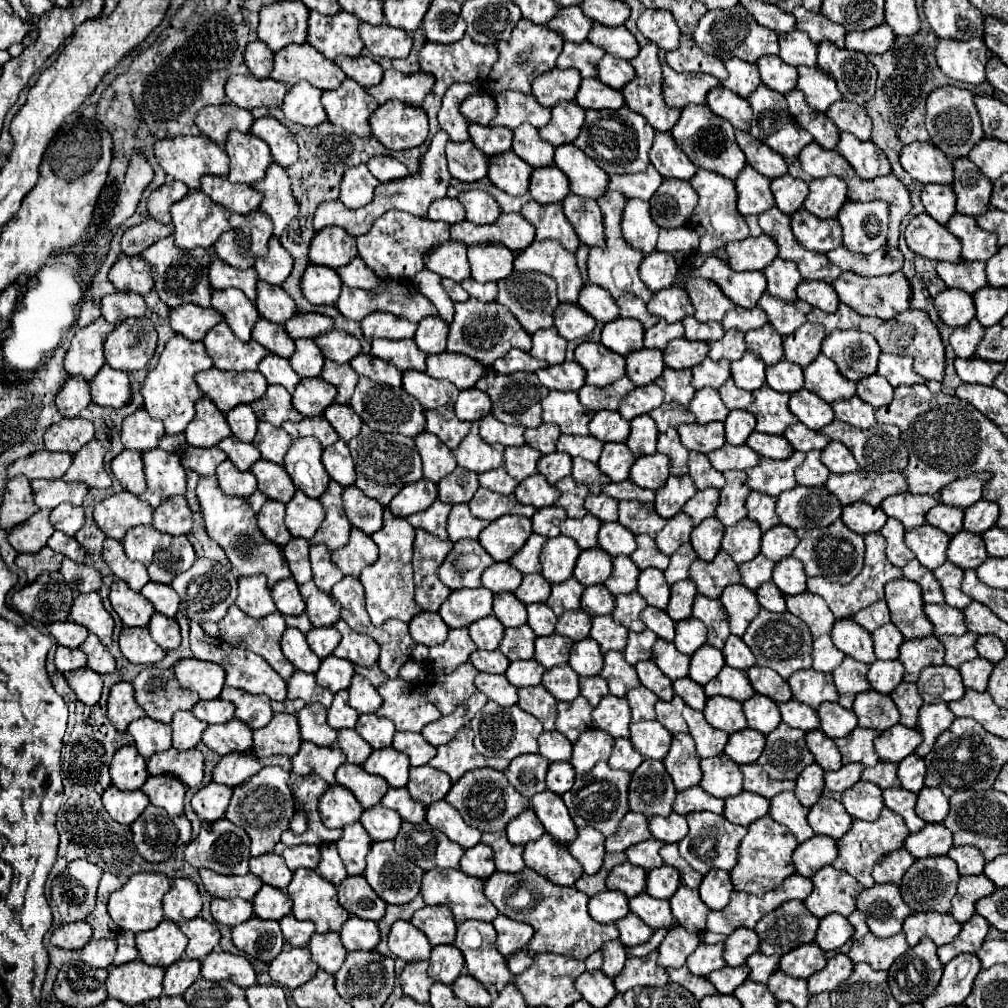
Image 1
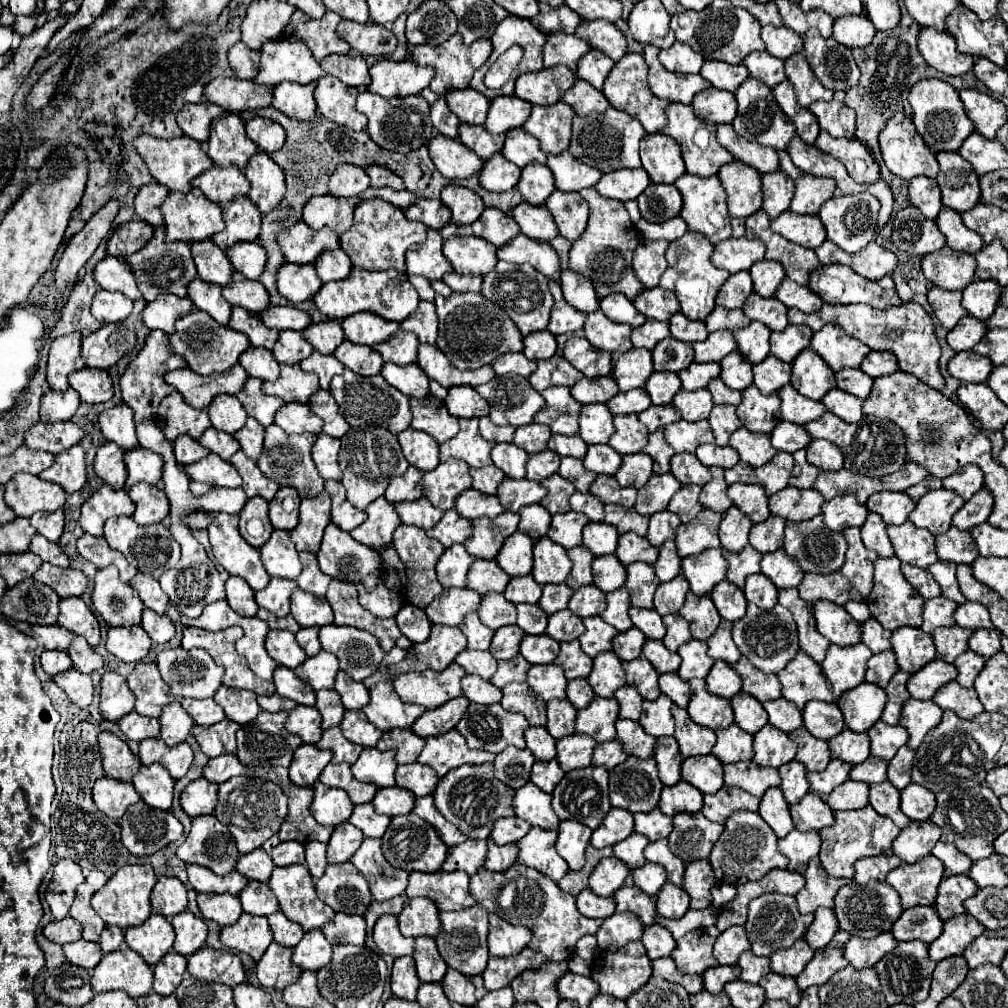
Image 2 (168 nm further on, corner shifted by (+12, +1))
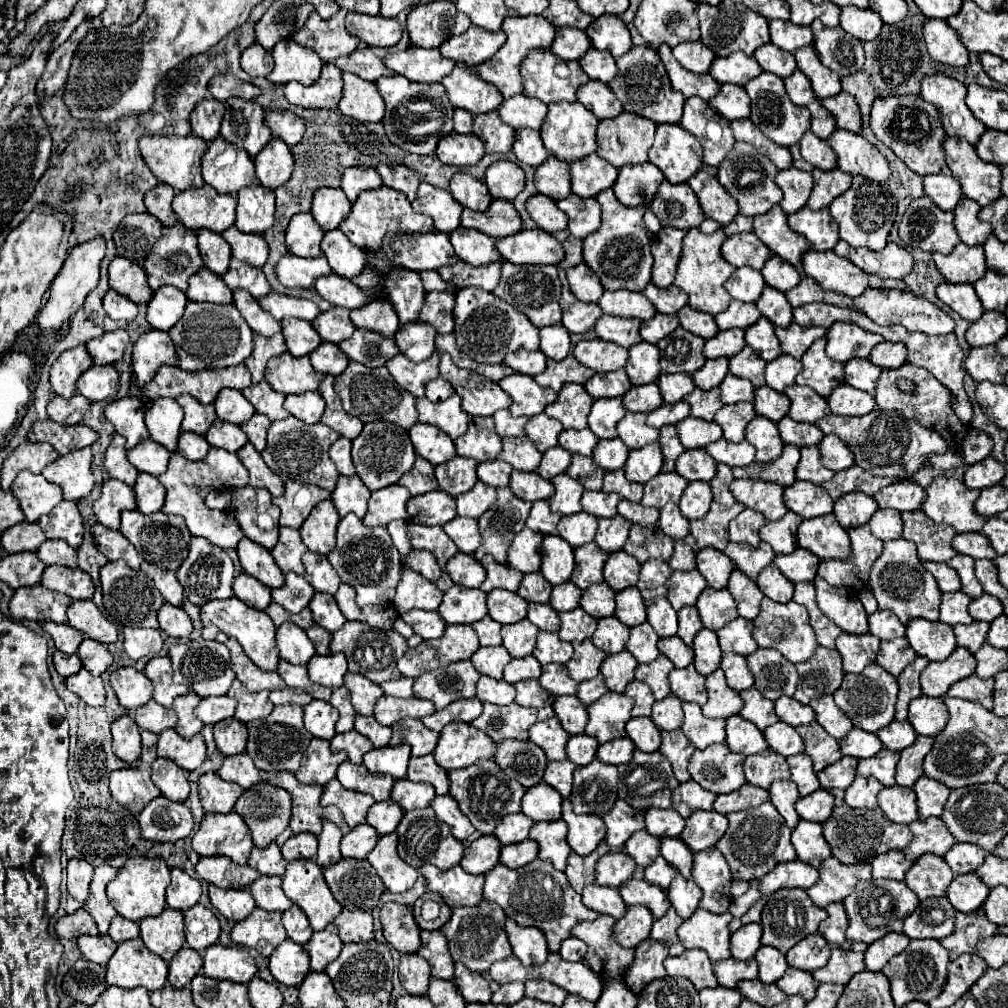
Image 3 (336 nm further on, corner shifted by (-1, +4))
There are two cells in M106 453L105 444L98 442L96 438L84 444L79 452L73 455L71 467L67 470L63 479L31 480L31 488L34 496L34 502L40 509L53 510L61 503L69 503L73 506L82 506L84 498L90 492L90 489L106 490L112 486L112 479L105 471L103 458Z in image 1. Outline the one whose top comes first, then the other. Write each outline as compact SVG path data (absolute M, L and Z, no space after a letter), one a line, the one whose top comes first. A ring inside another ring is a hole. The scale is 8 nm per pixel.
M96 438L84 444L79 452L73 455L71 467L63 476L64 482L82 482L90 489L106 490L112 486L112 479L105 471L103 458L105 444Z
M33 479L31 488L34 502L40 509L53 510L61 503L82 506L84 498L90 492L82 482L64 482L60 480Z

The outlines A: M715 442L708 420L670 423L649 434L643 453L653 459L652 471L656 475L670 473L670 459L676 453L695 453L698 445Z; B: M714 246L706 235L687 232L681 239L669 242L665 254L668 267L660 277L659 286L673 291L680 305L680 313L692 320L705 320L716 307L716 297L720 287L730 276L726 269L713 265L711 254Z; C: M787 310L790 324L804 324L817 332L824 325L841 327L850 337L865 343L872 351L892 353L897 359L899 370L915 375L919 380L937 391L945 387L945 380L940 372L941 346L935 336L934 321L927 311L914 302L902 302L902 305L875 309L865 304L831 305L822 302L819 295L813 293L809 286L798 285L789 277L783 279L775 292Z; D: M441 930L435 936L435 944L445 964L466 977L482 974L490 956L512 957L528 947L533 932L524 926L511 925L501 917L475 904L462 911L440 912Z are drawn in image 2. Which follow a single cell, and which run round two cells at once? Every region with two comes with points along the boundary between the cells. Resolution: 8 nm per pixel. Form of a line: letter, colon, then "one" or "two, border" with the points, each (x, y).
A: two, border (663, 429), (664, 440), (675, 453)
B: one
C: two, border (824, 303), (818, 310), (808, 313), (794, 307), (788, 308)
D: two, border (489, 912), (487, 914), (489, 924), (487, 948), (490, 955)

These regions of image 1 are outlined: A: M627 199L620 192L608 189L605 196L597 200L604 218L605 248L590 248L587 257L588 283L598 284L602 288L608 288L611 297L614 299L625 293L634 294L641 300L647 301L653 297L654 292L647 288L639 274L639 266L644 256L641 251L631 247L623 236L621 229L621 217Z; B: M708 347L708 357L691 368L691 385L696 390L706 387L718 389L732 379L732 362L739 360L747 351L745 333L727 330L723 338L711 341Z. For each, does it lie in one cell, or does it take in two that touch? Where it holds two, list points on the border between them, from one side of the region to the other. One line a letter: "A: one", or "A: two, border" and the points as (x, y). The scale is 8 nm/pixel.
A: one
B: two, border (707, 357), (713, 360), (723, 358), (731, 362)

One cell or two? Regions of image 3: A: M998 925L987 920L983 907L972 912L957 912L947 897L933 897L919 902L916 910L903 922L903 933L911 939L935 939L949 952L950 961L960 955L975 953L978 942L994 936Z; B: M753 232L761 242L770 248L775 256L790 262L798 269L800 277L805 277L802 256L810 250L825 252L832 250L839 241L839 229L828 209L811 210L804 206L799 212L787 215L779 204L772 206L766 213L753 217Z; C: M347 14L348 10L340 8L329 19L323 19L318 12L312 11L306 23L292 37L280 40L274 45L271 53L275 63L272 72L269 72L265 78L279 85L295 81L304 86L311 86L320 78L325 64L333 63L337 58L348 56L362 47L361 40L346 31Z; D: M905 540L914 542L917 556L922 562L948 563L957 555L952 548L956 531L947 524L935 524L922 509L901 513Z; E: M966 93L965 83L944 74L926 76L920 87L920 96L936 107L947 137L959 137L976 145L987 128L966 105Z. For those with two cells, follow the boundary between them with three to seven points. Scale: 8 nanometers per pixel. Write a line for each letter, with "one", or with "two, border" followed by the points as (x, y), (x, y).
A: two, border (957, 912), (954, 917), (953, 930), (939, 940)
B: two, border (787, 215), (787, 225), (797, 233), (801, 233), (808, 240), (812, 249)
C: two, border (290, 37), (298, 43), (309, 47), (325, 63)
D: one
E: one

